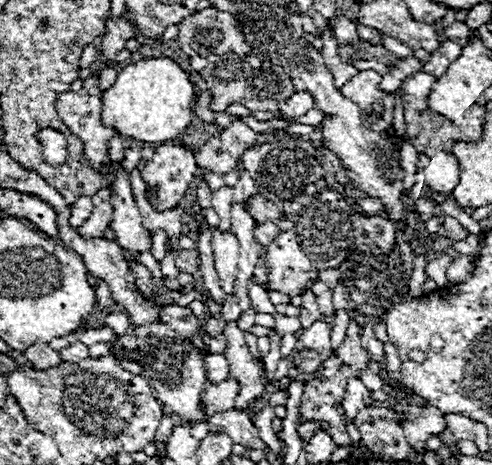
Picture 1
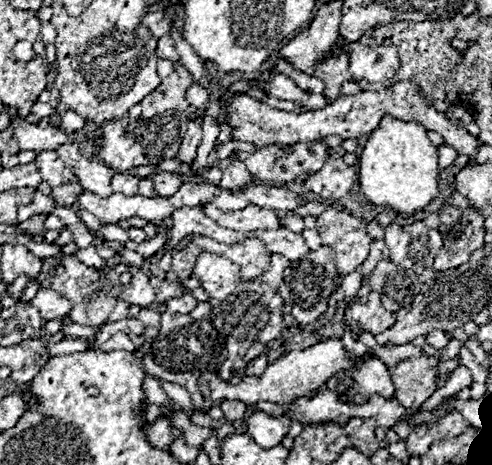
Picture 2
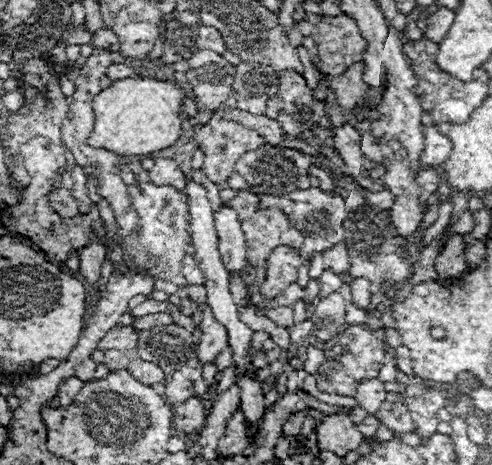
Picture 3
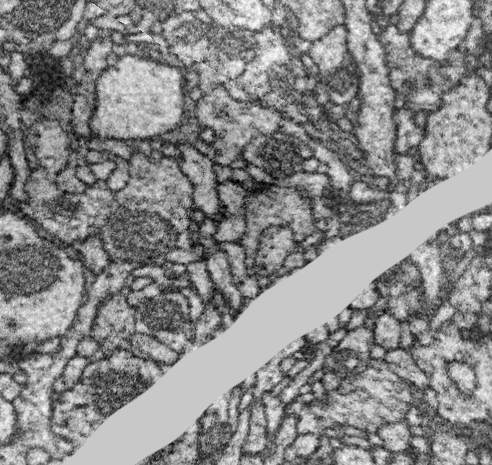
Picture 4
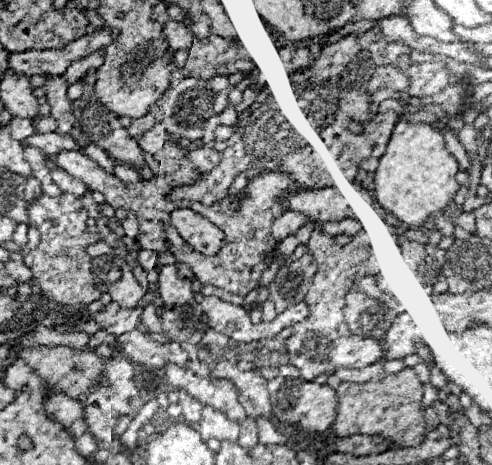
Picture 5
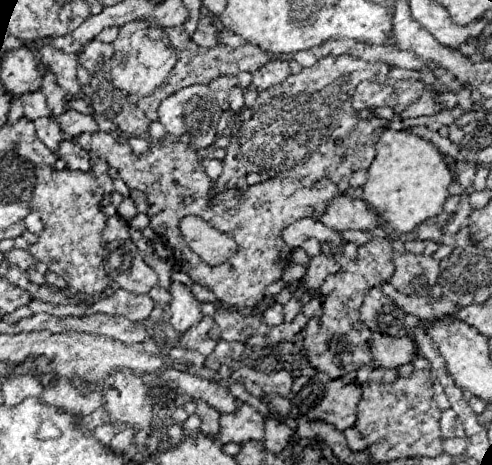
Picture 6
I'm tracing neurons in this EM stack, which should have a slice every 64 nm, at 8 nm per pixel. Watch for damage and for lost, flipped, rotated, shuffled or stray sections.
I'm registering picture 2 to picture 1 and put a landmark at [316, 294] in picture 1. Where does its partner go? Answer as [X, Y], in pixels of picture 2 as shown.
[181, 297]

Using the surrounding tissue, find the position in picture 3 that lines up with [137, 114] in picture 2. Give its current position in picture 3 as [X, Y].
[156, 380]

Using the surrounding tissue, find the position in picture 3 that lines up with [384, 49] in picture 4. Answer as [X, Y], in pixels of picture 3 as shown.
[412, 61]

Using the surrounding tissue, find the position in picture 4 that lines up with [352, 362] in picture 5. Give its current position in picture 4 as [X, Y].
[281, 40]

